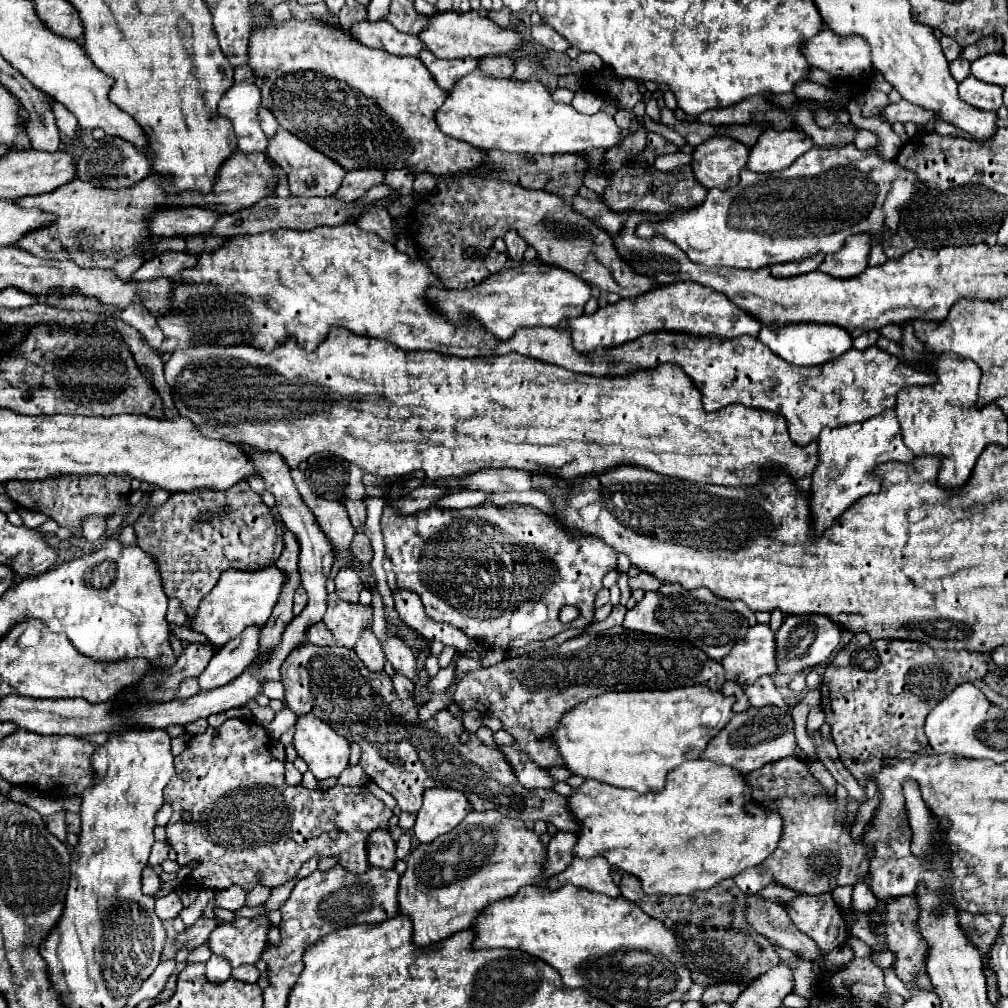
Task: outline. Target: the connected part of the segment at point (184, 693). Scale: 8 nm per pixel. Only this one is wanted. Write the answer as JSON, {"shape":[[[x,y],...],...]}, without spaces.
{"shape":[[[184,679],[182,683],[180,683],[180,687],[178,687],[178,695],[176,697],[192,697],[192,695],[196,695],[200,689],[198,689],[198,681],[196,679]]]}

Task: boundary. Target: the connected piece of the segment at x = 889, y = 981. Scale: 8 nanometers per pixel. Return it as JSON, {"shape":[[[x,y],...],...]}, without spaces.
{"shape":[[[893,968],[884,972],[884,982],[889,991],[893,991],[901,995],[905,1000],[908,999],[908,991],[903,982],[897,977]]]}

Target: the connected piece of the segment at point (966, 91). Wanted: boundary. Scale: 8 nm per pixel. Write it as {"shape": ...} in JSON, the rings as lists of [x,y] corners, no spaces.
{"shape":[[[968,75],[964,81],[958,83],[958,91],[960,91],[960,99],[972,107],[988,109],[988,111],[996,111],[1002,107],[1002,87],[1000,85],[988,85]]]}

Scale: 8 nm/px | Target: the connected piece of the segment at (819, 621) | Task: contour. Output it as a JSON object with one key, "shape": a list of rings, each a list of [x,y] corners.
{"shape":[[[804,615],[804,617],[786,617],[782,627],[776,631],[776,661],[778,661],[778,669],[780,673],[798,673],[806,667],[824,663],[832,651],[838,647],[840,639],[842,639],[844,627],[836,625],[830,617],[824,615]]]}

